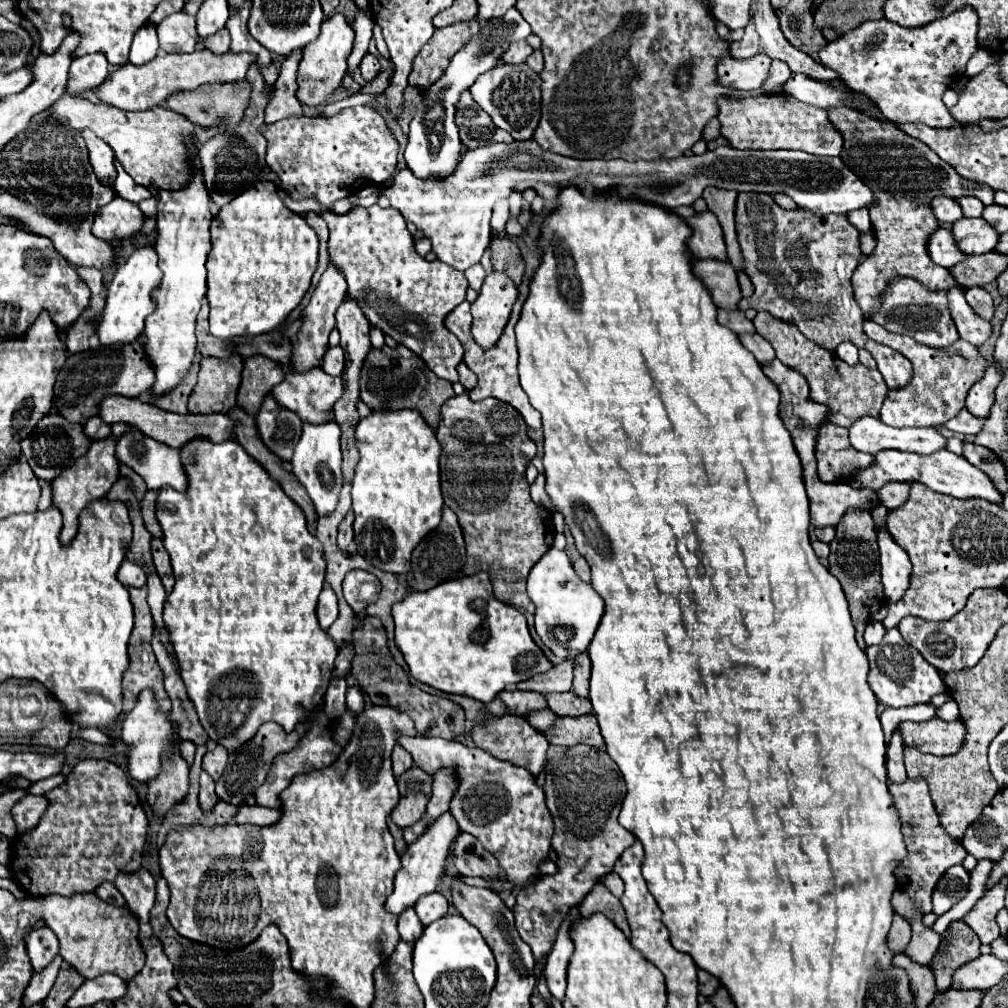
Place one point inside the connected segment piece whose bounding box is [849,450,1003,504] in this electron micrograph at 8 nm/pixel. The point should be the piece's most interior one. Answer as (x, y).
(945, 472)

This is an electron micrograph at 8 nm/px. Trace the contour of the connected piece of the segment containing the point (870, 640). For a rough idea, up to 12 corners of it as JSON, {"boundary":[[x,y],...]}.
{"boundary":[[869,622],[865,642],[877,644],[885,636],[881,622]]}

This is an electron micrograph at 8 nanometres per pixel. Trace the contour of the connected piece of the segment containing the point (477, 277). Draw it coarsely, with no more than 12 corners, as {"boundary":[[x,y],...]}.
{"boundary":[[481,264],[465,270],[465,278],[473,290],[481,290],[485,270]]}

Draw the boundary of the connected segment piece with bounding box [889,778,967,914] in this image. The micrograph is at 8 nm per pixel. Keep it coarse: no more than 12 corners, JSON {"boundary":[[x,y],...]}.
{"boundary":[[925,780],[889,784],[907,858],[899,890],[921,914],[967,852],[941,828]]}

